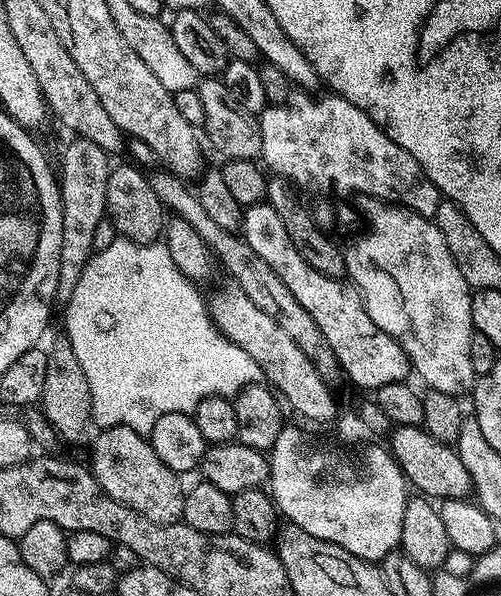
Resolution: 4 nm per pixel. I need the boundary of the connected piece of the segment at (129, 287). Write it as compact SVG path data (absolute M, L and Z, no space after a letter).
M116 238L113 246L105 250L95 252L84 268L77 281L77 288L73 291L73 296L69 298L65 305L67 311L67 331L65 337L72 344L73 353L77 356L77 361L81 362L81 367L88 379L89 394L92 395L91 419L95 424L99 423L100 429L112 428L118 424L129 426L129 430L137 430L144 434L150 434L153 430L153 422L161 418L161 414L173 414L174 412L194 413L197 402L206 396L226 396L234 397L235 393L240 392L246 384L264 383L263 371L241 346L237 346L233 341L220 330L215 321L212 320L209 311L208 301L199 297L199 292L192 281L177 270L173 263L173 254L169 254L166 243L156 242L154 244L135 244L131 240Z

